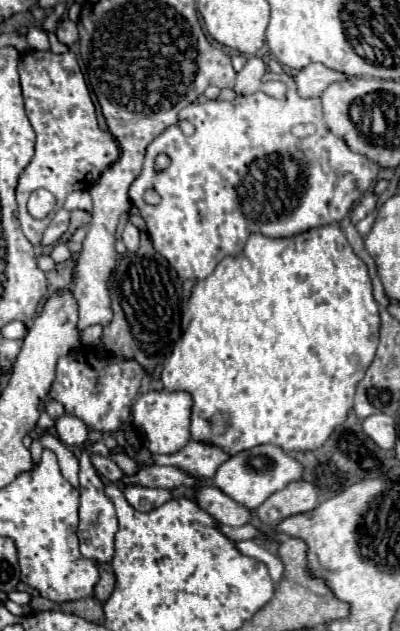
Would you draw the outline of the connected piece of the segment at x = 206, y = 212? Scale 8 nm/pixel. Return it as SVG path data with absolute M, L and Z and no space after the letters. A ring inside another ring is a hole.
M266 72L262 80L284 82L288 86L286 96L276 100L264 92L254 92L236 96L232 102L192 102L180 110L178 120L192 122L196 132L184 136L178 124L168 126L148 144L144 168L130 186L128 196L146 220L146 232L154 250L168 260L182 280L204 280L224 256L240 254L244 242L254 232L268 238L290 238L318 226L340 222L350 214L354 200L378 178L380 168L374 162L348 150L346 142L328 130L322 120L320 98L298 96L296 82L288 74ZM158 154L170 156L170 166L160 172L154 168ZM146 188L154 188L160 194L162 202L158 206L142 200Z

